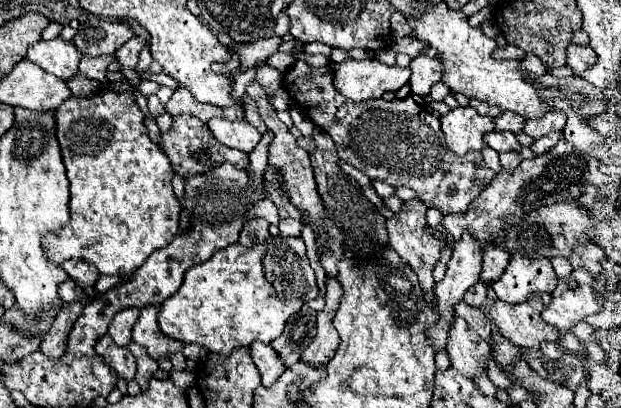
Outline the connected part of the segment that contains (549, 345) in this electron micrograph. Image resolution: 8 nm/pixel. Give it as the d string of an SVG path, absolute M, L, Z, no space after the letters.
M543 342L541 350L543 350L543 354L545 354L547 358L551 358L551 360L561 360L561 358L565 356L565 348L563 348L559 342Z

